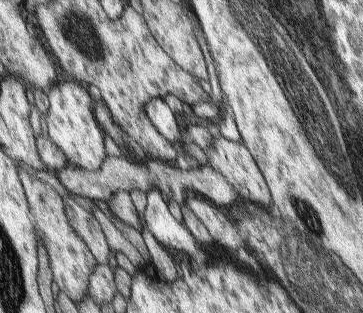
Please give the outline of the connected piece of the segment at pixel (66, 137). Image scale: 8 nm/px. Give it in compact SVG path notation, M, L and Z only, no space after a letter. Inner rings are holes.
M65 81L53 87L50 93L52 101L51 111L47 116L48 135L57 143L69 157L69 163L81 169L89 171L101 171L105 161L105 146L103 144L103 128L97 121L93 97L89 93L89 87L79 81Z

